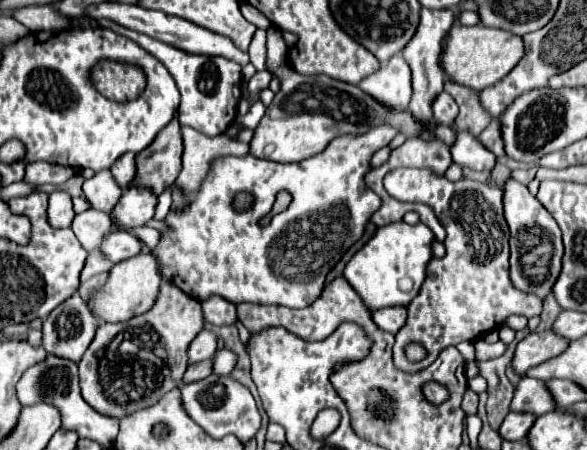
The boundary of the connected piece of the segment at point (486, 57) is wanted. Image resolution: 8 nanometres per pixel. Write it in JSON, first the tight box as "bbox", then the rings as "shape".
{"bbox":[442,24,524,90],"shape":[[[456,24],[450,30],[448,46],[444,50],[442,62],[446,74],[460,86],[466,82],[468,88],[484,90],[498,80],[502,80],[524,56],[524,42],[522,36],[516,36],[506,30],[498,28],[486,28],[486,26],[460,26]]]}

